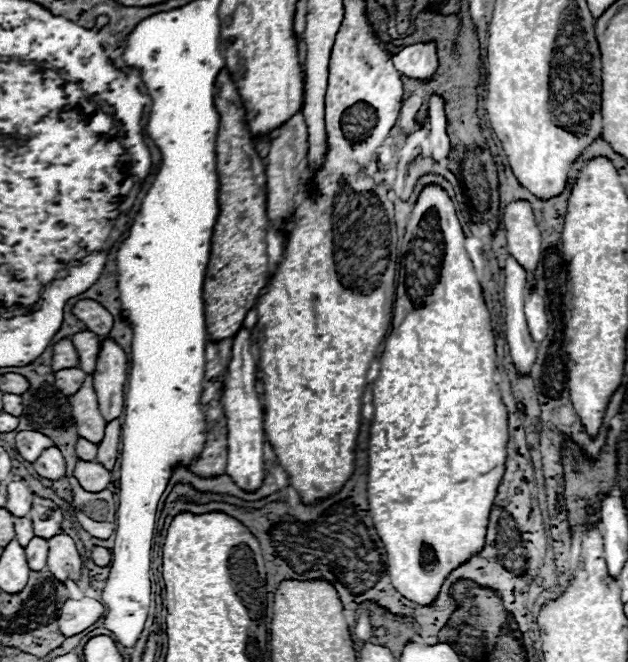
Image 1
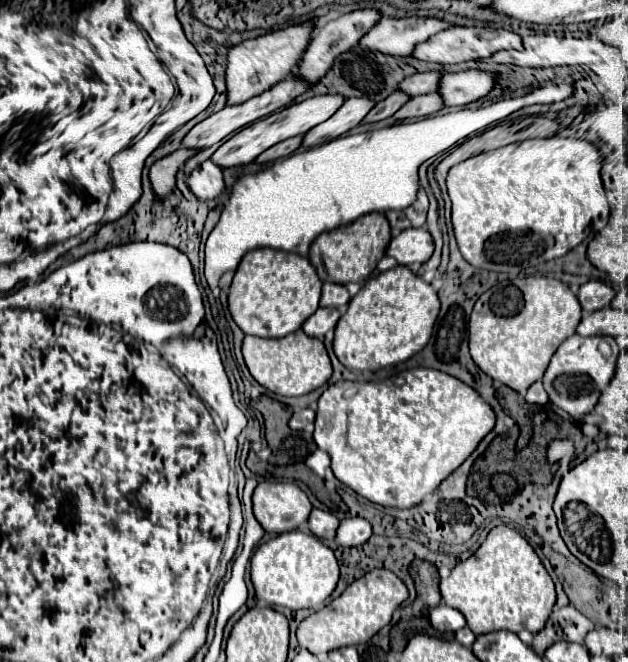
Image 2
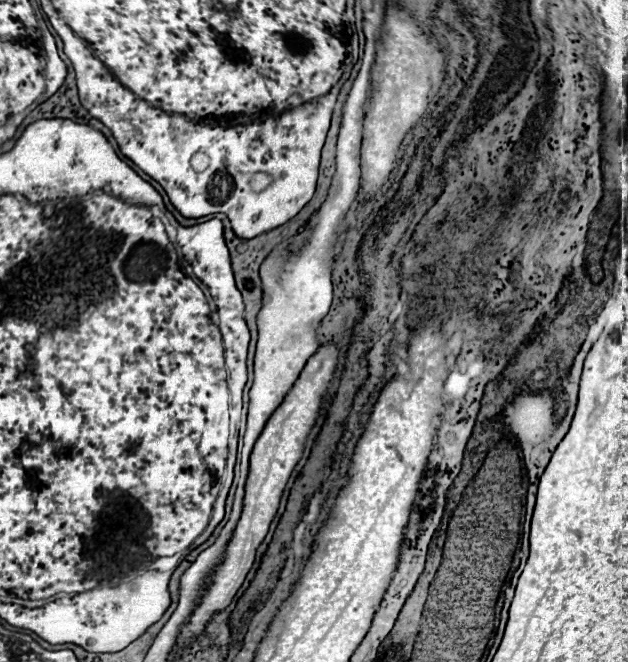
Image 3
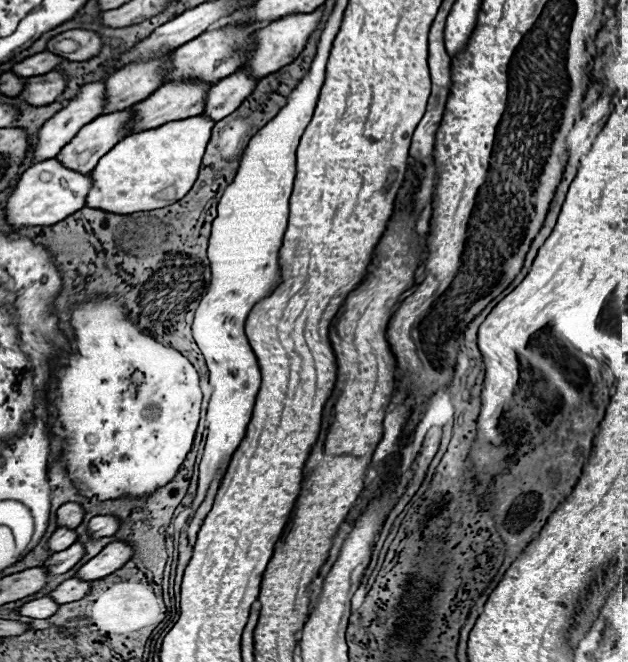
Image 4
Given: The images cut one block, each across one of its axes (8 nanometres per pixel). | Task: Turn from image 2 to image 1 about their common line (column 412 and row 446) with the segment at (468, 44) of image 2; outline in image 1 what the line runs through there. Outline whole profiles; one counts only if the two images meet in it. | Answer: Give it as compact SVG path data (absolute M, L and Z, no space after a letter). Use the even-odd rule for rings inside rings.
M50 446L46 448L38 458L36 462L32 464L34 470L42 476L42 478L48 478L48 480L58 480L64 476L66 472L66 462L62 458L62 452L56 448L56 446Z

